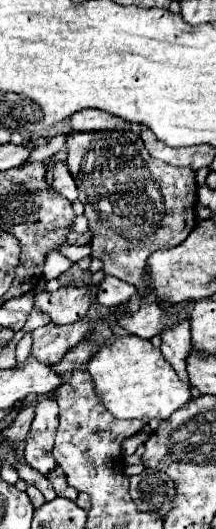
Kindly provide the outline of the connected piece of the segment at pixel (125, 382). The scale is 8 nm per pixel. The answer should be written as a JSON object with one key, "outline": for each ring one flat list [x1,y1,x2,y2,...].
{"outline":[[123,335,123,337,115,339,111,345,109,343,103,345,87,363,87,371,93,377,97,395,101,395,101,401,117,419,141,419,143,423,149,423,151,419,169,419,169,415,173,411,177,411,179,407,183,407,185,403,189,403,193,399,189,383,183,383,179,379,179,375,165,361,161,351,157,347,153,347,151,341,141,339,137,335]]}

